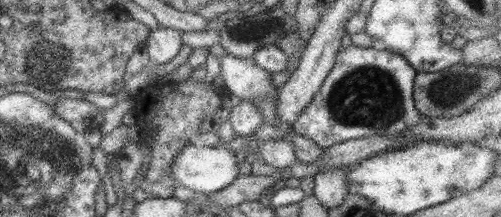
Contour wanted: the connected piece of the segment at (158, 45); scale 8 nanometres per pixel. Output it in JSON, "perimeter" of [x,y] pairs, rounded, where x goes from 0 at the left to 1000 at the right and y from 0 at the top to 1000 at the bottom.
{"perimeter":[[[321,120],[299,143],[283,221],[295,253],[297,304],[333,290],[353,253],[353,235],[363,217],[361,152],[357,138]]]}

